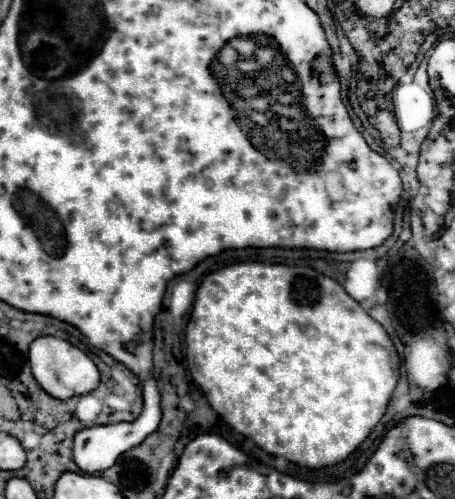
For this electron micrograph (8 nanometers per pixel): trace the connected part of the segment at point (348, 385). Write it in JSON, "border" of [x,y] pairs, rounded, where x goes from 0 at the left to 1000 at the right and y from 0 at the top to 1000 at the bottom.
{"border":[[[519,527],[475,547],[462,547],[431,583],[426,619],[409,655],[409,727],[413,727],[413,743],[422,747],[422,760],[453,788],[453,800],[462,804],[470,824],[510,860],[554,880],[585,908],[607,916],[629,916],[633,924],[673,940],[730,936],[765,920],[765,912],[787,900],[787,892],[813,872],[813,864],[844,836],[853,804],[879,760],[879,715],[844,655],[831,643],[822,643],[791,615],[791,607],[782,607],[756,583],[756,575],[743,571],[734,559],[703,551],[681,535],[651,535],[651,531],[637,535],[637,531],[589,531],[589,527]]]}

